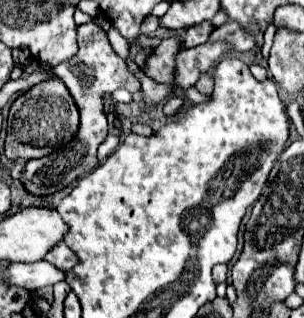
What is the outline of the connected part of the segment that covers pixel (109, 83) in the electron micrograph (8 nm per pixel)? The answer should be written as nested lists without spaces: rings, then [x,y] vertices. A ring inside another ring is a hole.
[[[95,22],[77,26],[77,42],[79,42],[79,52],[63,66],[57,66],[55,74],[65,82],[65,86],[73,94],[75,102],[81,106],[81,130],[77,132],[77,138],[73,138],[73,142],[69,142],[69,146],[55,150],[47,158],[27,162],[27,172],[25,172],[23,184],[35,196],[53,194],[53,192],[69,186],[73,180],[81,178],[83,174],[89,174],[91,170],[95,170],[97,146],[105,140],[103,96],[107,96],[111,90],[121,88],[133,95],[141,88],[139,80],[133,74],[129,74],[125,62],[111,48],[105,30],[99,28]]]

